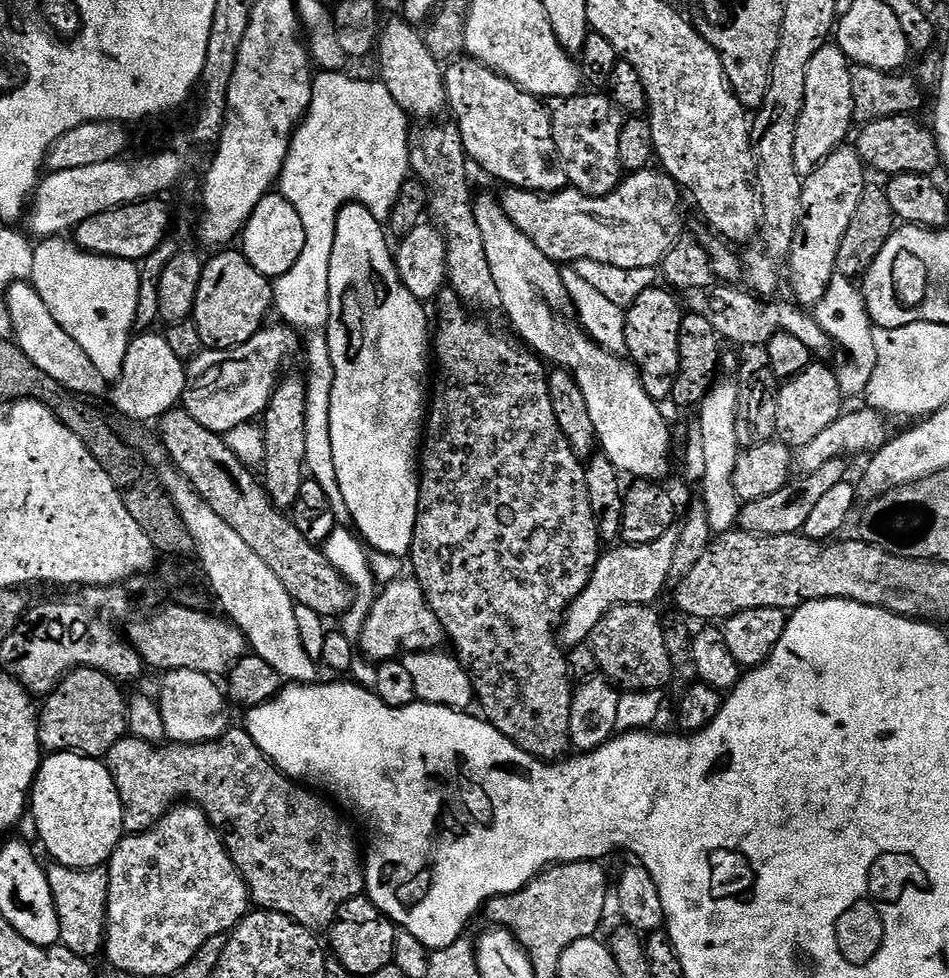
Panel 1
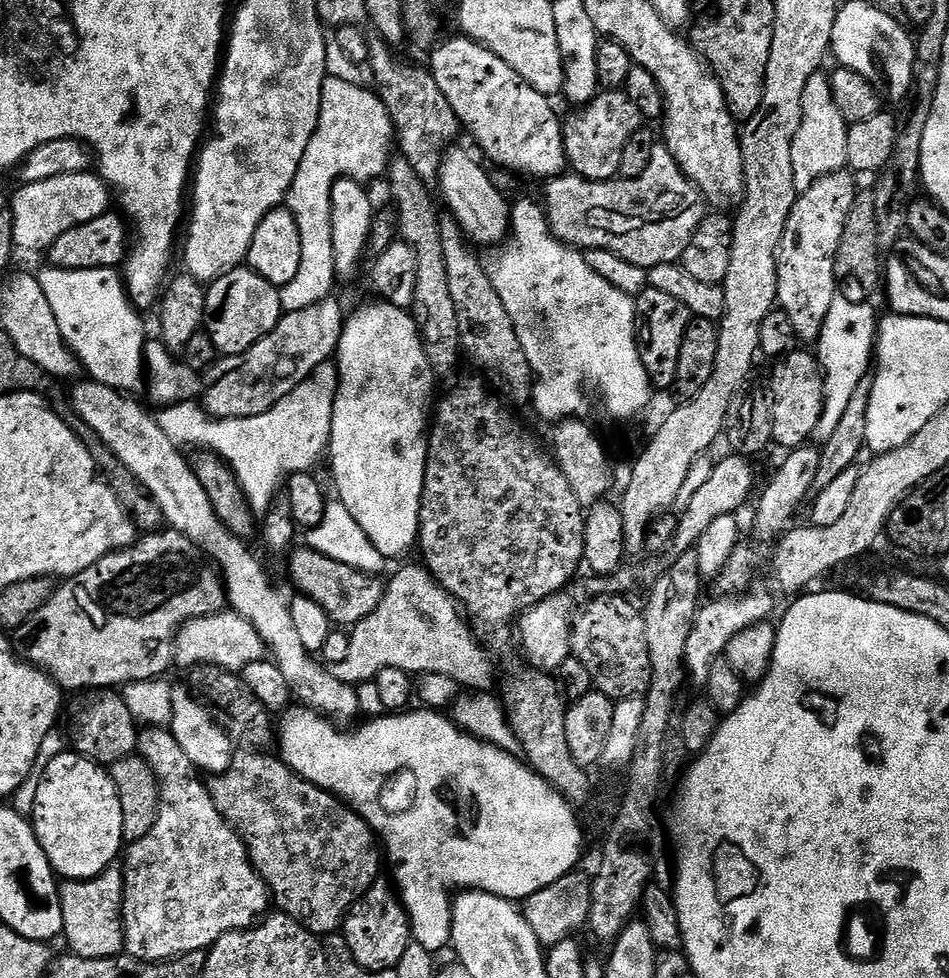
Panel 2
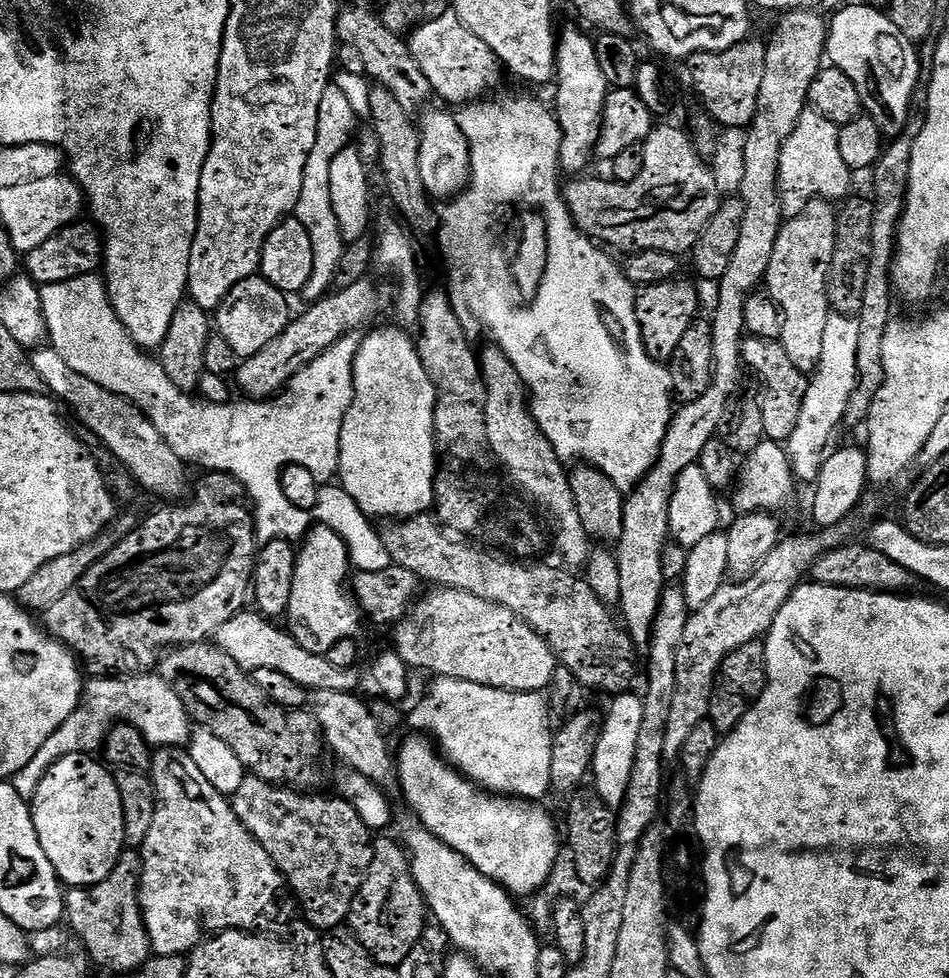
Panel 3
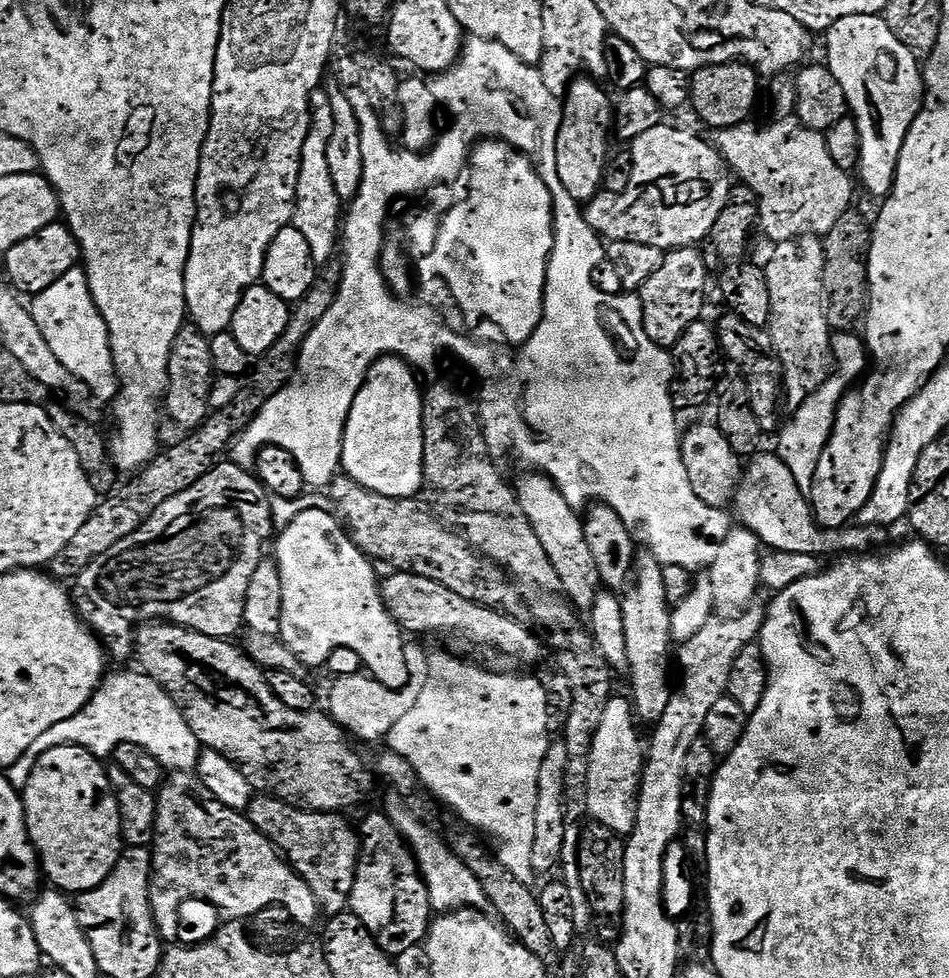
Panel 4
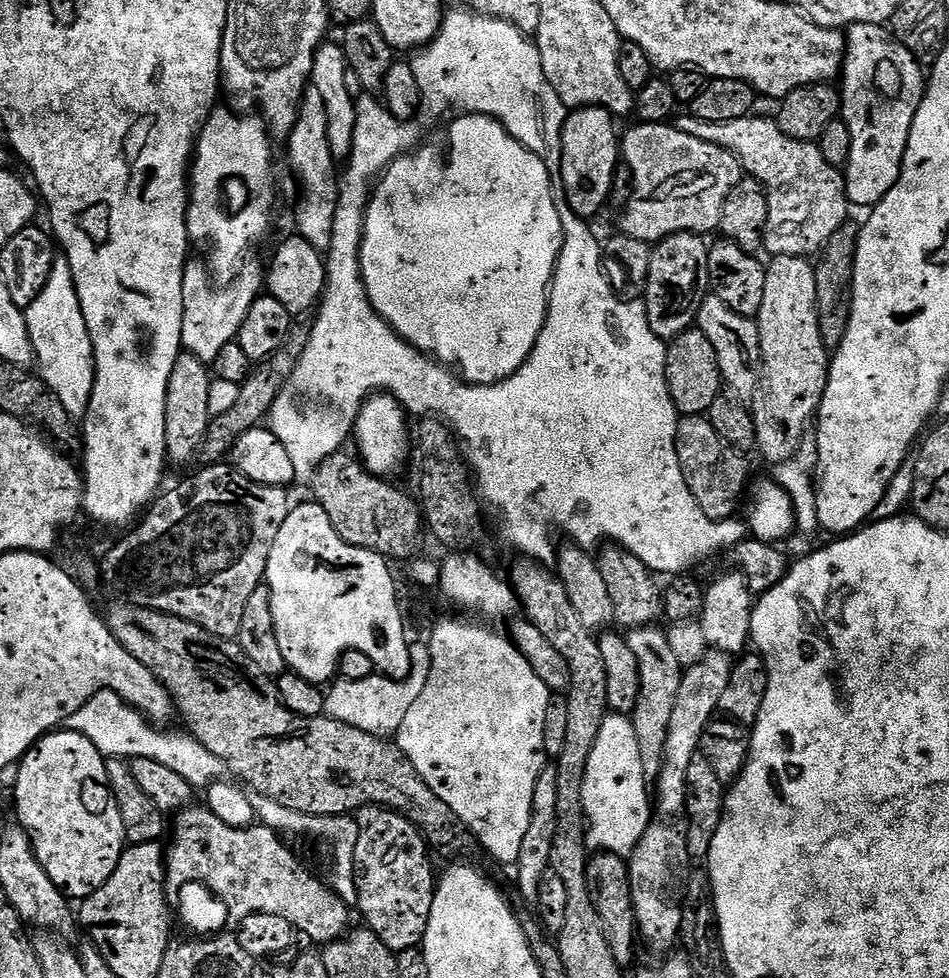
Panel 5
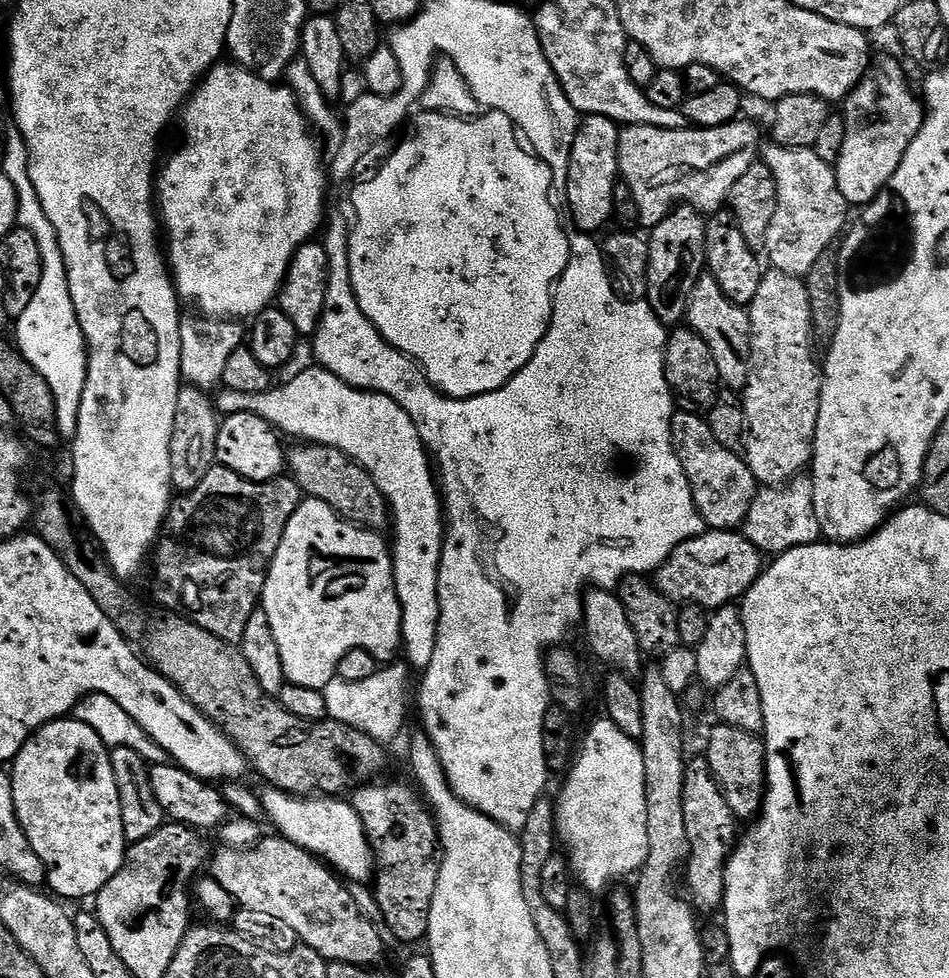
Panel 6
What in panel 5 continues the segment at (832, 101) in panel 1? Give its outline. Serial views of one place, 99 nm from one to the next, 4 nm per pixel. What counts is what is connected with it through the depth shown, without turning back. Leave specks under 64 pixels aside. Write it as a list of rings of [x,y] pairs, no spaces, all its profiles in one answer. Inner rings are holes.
[[[680,114],[675,117],[674,127],[682,130],[682,134],[690,134],[690,138],[702,138],[702,142],[717,144],[727,152],[733,152],[740,161],[741,169],[764,187],[768,199],[768,217],[764,227],[763,247],[769,248],[772,256],[811,257],[819,253],[830,234],[834,234],[834,230],[838,230],[849,219],[850,205],[848,192],[844,189],[843,171],[830,166],[830,162],[822,158],[819,143],[790,138],[775,119],[767,120],[764,116],[756,115],[734,118],[730,122],[706,122],[691,114]]]

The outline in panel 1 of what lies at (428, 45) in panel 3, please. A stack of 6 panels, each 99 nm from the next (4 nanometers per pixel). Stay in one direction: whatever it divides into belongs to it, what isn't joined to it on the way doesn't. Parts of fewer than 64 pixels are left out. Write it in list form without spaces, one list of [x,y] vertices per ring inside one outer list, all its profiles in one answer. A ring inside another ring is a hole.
[[[457,58],[447,65],[444,73],[444,85],[448,91],[448,108],[453,112],[454,123],[460,128],[464,153],[469,161],[480,168],[485,168],[504,186],[523,188],[525,192],[551,194],[563,192],[570,184],[570,173],[560,161],[558,146],[554,146],[554,130],[545,101],[538,96],[531,96],[506,77],[499,76],[493,68],[487,68],[480,60]]]

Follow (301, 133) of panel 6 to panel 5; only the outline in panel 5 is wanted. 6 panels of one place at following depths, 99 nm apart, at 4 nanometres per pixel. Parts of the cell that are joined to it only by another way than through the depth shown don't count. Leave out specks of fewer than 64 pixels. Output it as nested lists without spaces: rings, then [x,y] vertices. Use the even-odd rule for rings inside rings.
[[[223,106],[217,107],[209,116],[196,141],[194,159],[190,165],[190,195],[188,196],[188,238],[193,245],[212,244],[213,273],[228,272],[244,256],[251,244],[256,244],[268,232],[272,224],[272,207],[276,204],[276,176],[272,173],[272,143],[267,124],[256,114],[227,112]],[[228,180],[241,180],[248,191],[248,201],[231,216],[224,209],[224,187]]]

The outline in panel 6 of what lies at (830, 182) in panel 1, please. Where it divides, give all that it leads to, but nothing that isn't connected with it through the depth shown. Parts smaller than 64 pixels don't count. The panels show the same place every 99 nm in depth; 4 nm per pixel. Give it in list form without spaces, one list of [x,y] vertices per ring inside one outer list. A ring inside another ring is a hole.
[[[768,270],[760,277],[758,292],[747,305],[748,343],[750,367],[748,382],[742,389],[744,412],[744,438],[742,457],[753,472],[757,485],[783,486],[801,475],[812,463],[812,443],[816,437],[818,406],[820,405],[820,382],[822,379],[818,360],[812,357],[812,344],[808,339],[814,333],[812,303],[808,298],[805,281],[785,272]]]

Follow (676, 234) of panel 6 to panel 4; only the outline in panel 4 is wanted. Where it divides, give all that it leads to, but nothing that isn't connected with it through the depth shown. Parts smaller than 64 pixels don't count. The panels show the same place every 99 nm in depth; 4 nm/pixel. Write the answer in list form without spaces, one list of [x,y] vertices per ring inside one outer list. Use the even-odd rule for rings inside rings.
[[[699,247],[673,248],[665,251],[662,266],[646,278],[638,290],[642,302],[642,322],[650,342],[659,348],[675,349],[678,338],[686,334],[686,326],[701,319],[704,313],[704,295],[708,292],[708,268],[706,256]]]

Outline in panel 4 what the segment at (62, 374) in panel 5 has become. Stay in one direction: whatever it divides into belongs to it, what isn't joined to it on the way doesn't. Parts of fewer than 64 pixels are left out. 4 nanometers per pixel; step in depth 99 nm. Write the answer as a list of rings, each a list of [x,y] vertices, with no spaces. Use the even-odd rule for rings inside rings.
[[[83,267],[66,270],[54,286],[46,286],[42,294],[31,297],[30,311],[38,330],[42,330],[42,338],[46,338],[50,350],[54,350],[54,358],[58,358],[58,362],[62,362],[62,366],[66,366],[66,370],[70,370],[70,374],[74,374],[95,399],[97,396],[105,402],[115,400],[118,381],[108,327],[98,306],[94,306]]]

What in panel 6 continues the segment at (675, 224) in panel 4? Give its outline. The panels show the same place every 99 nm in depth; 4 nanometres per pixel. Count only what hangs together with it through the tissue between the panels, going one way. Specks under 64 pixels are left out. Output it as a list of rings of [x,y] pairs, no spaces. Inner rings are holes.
[[[737,118],[717,128],[661,128],[658,132],[660,144],[652,140],[639,144],[637,133],[632,130],[621,135],[618,172],[623,183],[635,186],[638,220],[641,225],[645,224],[645,229],[652,229],[666,218],[674,206],[691,206],[701,214],[716,214],[723,209],[720,207],[725,207],[734,182],[750,170],[758,156],[756,128],[744,119]]]

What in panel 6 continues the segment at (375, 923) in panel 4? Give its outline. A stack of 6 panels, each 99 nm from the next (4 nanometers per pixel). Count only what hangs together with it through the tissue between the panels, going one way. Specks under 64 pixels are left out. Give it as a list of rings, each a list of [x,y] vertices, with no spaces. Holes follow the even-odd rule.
[[[364,782],[351,793],[350,803],[358,814],[372,848],[374,861],[374,895],[378,910],[381,911],[383,927],[392,931],[396,940],[404,944],[412,944],[415,940],[423,941],[428,931],[428,910],[436,885],[436,869],[438,867],[438,833],[436,824],[429,809],[422,803],[415,791],[407,792],[400,784],[376,784],[380,782]]]

